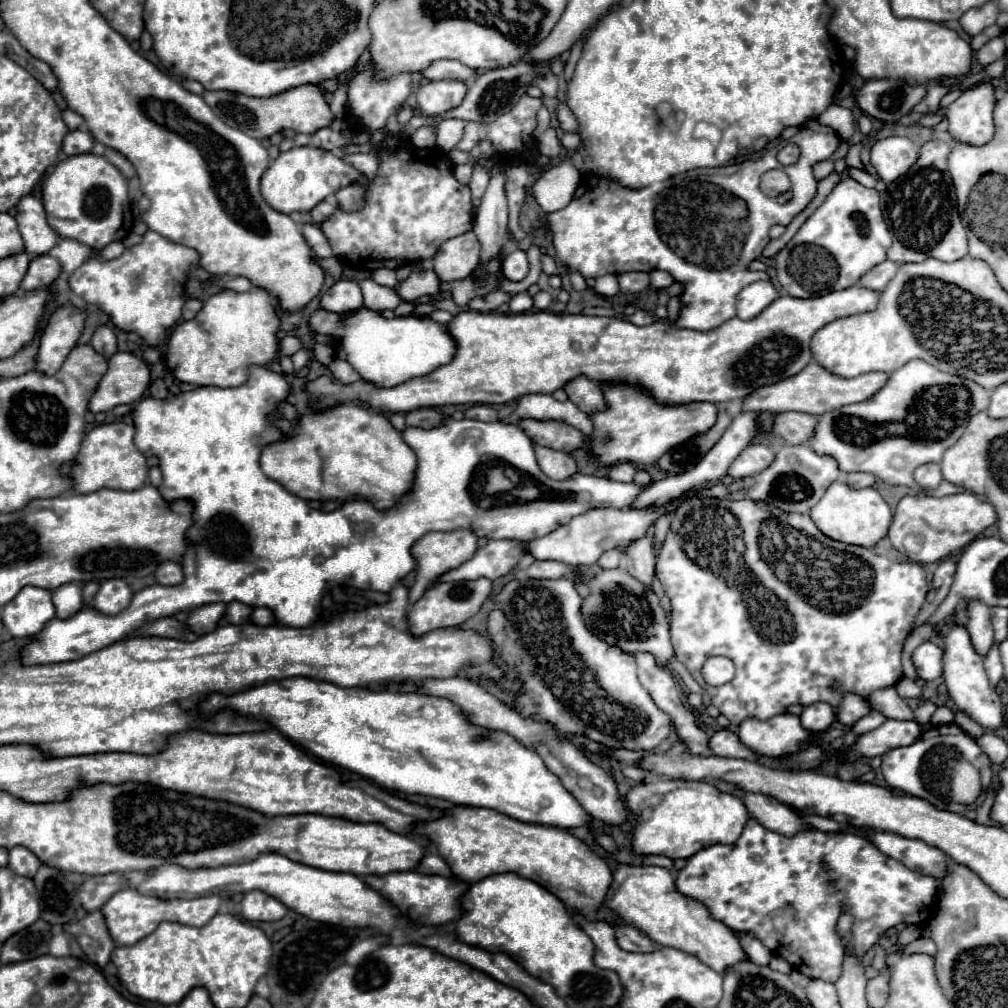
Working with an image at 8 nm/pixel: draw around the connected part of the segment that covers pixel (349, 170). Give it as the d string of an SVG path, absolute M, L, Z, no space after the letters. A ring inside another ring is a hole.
M293 147L287 153L281 153L273 165L263 173L261 179L261 195L265 201L281 213L293 213L293 211L311 211L317 203L321 203L327 195L337 193L339 189L347 187L355 179L359 179L361 173L353 169L351 165L343 163L339 157L335 157L331 151L319 149L319 147Z

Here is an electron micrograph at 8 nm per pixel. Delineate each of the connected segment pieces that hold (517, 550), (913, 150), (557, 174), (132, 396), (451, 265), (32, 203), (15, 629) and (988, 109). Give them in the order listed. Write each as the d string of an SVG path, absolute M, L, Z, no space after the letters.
M489 541L485 547L477 549L477 553L465 561L463 565L447 571L445 575L437 577L435 583L447 581L463 581L463 579L497 579L509 573L511 567L517 565L519 557L525 555L523 543L515 541Z
M885 137L873 143L871 147L871 165L875 167L877 175L889 183L897 179L915 163L919 155L919 147L909 141L907 137Z
M563 159L559 165L541 171L533 183L533 193L543 211L553 213L567 207L579 187L581 173L575 169L571 159Z
M117 351L109 359L109 369L89 399L89 411L101 413L123 403L135 403L143 397L149 381L149 367L143 359Z
M473 231L445 241L433 257L435 273L441 281L459 281L469 277L479 265L479 239Z
M33 195L21 197L17 203L15 219L19 223L19 233L23 237L27 253L45 255L57 243L57 233L47 225L41 199Z
M23 587L19 595L1 611L1 621L13 639L37 635L55 615L51 591L41 587Z
M987 81L965 89L961 97L949 105L949 133L957 141L987 143L993 137L995 103L995 87Z

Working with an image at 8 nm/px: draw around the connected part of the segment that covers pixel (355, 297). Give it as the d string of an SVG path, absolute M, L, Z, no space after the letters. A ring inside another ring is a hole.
M337 281L321 297L321 307L339 315L347 311L355 311L361 305L363 305L363 295L355 281Z

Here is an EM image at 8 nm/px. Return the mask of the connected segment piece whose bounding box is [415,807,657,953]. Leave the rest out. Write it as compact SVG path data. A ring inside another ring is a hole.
M455 807L437 821L429 821L427 825L421 823L415 833L423 837L427 835L437 853L449 863L453 875L469 885L487 875L511 871L549 889L569 911L575 911L575 915L581 915L585 921L609 923L615 929L617 945L623 951L651 953L657 947L641 929L623 923L621 917L607 907L605 899L613 883L613 869L607 859L599 857L589 845L563 829L523 823L493 809Z

